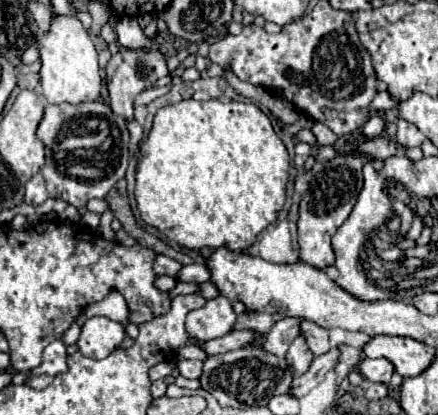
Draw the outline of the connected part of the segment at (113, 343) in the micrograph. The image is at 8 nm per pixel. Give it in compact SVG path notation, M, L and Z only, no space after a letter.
M92 317L84 323L78 349L82 355L92 359L104 359L126 339L126 329L122 323L108 317Z

